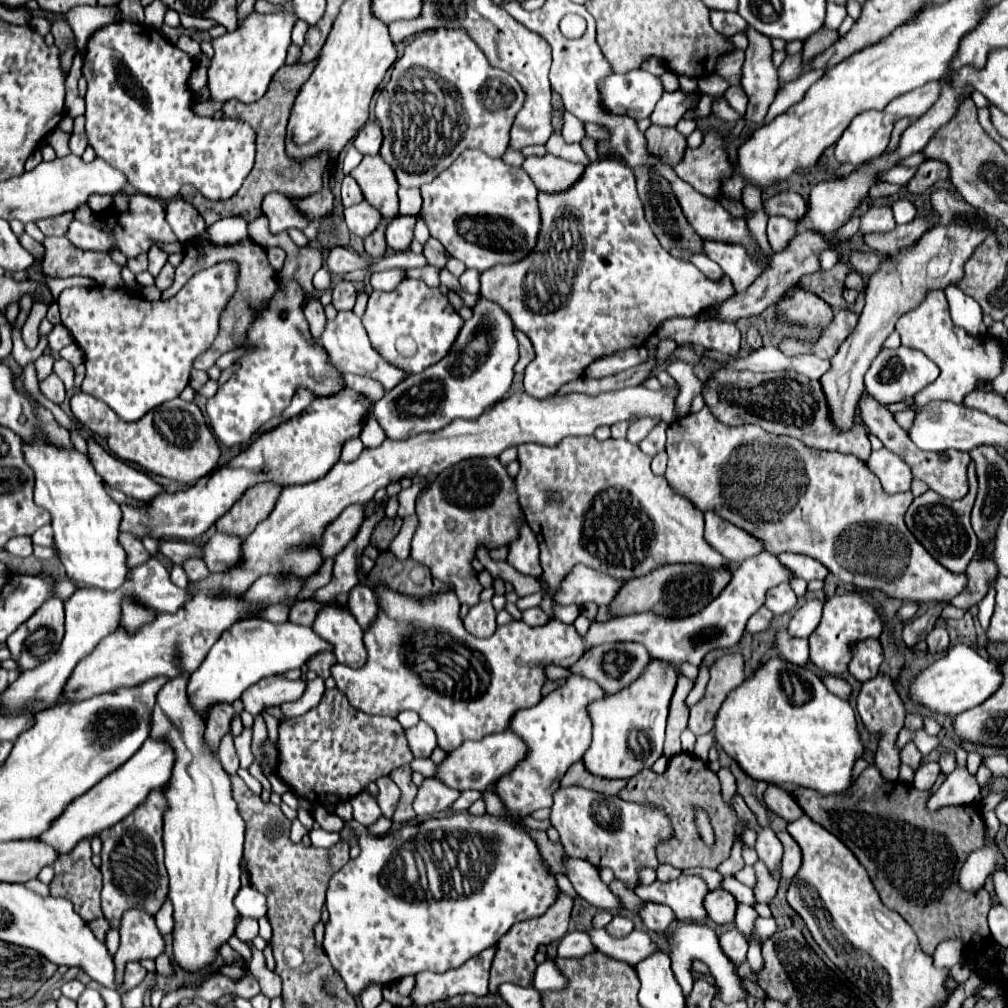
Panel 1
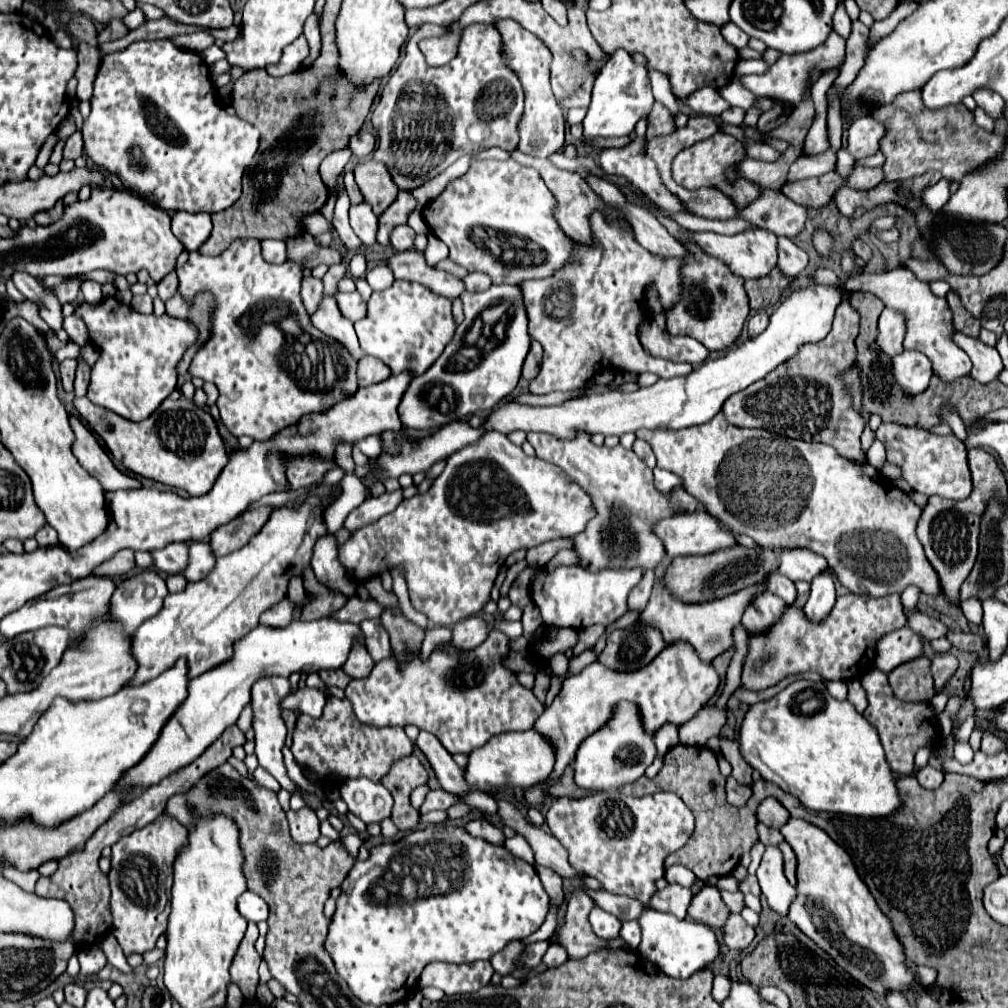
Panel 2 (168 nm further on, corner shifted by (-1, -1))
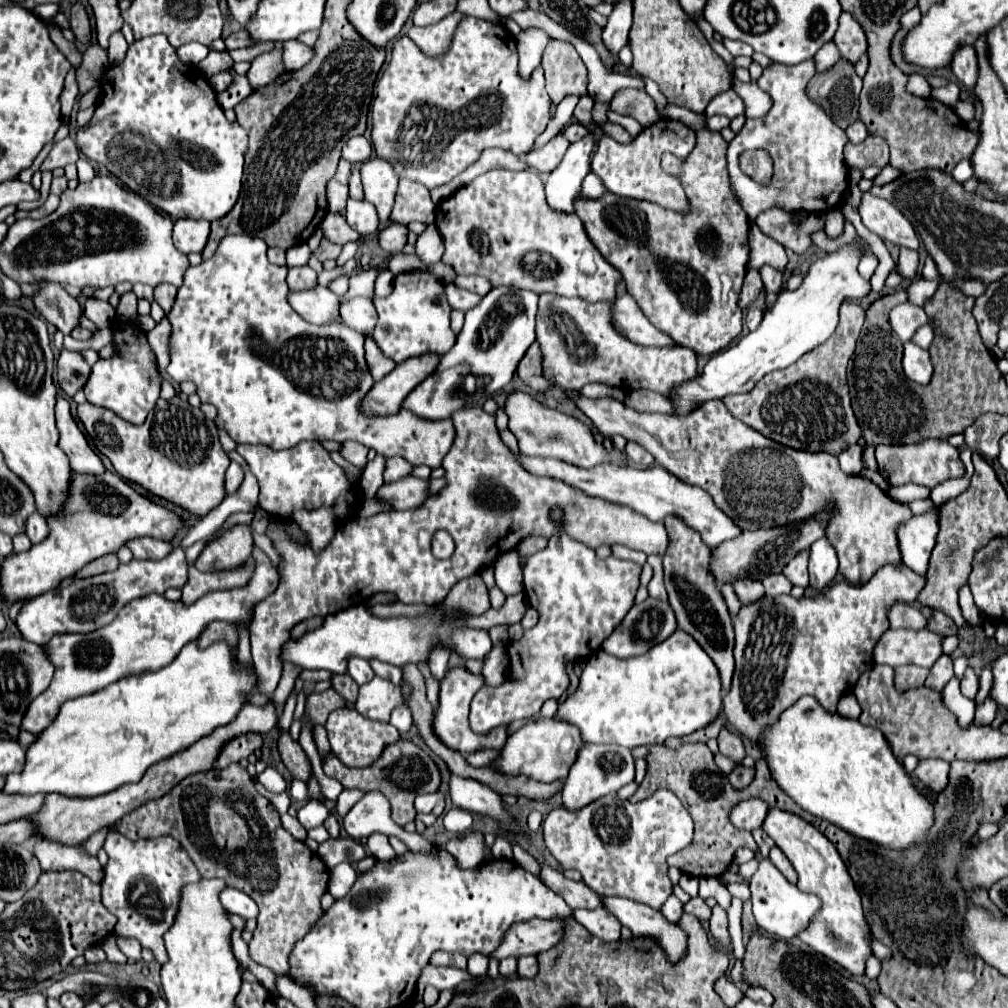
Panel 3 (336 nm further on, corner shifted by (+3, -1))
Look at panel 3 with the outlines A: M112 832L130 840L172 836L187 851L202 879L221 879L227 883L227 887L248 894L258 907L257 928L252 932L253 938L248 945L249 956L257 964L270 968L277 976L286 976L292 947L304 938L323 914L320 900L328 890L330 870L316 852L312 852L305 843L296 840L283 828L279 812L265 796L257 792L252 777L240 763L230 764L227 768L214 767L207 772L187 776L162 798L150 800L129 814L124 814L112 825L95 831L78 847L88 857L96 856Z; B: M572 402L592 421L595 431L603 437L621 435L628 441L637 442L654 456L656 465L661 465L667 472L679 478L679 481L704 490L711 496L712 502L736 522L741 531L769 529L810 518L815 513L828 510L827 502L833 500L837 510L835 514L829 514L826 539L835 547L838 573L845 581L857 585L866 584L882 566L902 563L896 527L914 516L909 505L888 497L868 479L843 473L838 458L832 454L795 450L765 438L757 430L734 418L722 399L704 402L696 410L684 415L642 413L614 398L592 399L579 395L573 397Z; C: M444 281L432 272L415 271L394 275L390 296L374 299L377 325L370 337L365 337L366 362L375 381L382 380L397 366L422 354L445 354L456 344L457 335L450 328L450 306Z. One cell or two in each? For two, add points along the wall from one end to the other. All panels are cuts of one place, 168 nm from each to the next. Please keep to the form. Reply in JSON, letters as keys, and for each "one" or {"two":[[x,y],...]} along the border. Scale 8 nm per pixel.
{"A":"one","B":"one","C":{"two":[[371,336],[374,342],[396,363]]}}

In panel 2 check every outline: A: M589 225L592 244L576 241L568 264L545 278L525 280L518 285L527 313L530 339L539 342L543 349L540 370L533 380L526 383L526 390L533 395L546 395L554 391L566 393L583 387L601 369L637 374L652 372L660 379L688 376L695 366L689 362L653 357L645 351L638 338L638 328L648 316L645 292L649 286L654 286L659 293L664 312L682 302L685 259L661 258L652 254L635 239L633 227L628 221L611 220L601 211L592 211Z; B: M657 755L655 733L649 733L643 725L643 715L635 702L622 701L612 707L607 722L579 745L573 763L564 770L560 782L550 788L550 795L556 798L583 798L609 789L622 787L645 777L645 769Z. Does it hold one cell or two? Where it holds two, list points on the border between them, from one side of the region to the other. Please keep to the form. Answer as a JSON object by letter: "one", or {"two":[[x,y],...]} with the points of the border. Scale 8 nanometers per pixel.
{"A":"one","B":{"two":[[571,764],[573,779],[578,785],[598,790]]}}

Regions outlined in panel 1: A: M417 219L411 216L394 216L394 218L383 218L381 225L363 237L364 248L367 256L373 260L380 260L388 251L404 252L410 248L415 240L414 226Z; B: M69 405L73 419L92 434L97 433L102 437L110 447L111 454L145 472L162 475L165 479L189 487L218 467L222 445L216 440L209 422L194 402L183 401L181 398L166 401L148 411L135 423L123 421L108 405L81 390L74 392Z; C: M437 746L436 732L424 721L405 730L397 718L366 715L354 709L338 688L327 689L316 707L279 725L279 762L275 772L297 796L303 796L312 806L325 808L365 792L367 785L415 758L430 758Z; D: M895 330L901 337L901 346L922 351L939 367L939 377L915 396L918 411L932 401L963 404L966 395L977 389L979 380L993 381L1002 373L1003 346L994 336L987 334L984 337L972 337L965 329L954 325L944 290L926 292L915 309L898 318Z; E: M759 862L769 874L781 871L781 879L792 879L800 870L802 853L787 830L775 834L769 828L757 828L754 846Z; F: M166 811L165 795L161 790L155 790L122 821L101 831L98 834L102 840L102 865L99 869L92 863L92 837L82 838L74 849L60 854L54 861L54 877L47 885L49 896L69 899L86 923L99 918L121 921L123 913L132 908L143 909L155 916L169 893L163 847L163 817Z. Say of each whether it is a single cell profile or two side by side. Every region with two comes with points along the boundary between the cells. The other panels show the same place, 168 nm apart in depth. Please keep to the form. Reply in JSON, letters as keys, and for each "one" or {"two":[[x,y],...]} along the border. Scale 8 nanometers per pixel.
{"A":{"two":[[391,218],[387,222],[384,232],[388,250]]},"B":"one","C":{"two":[[405,730],[404,733],[410,752],[415,757]]},"D":"one","E":{"two":[[777,834],[776,836],[782,845],[779,869]]},"F":{"two":[[99,867],[102,876],[100,907],[103,917]]}}

